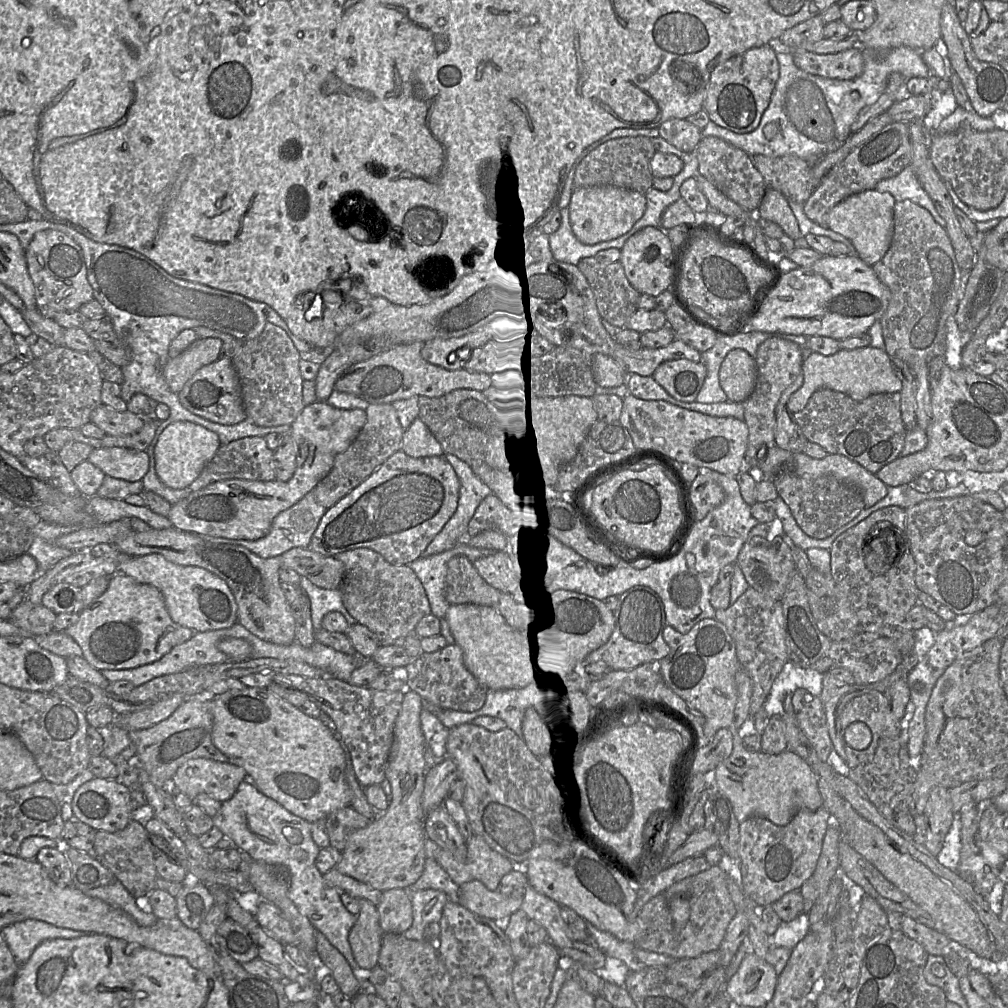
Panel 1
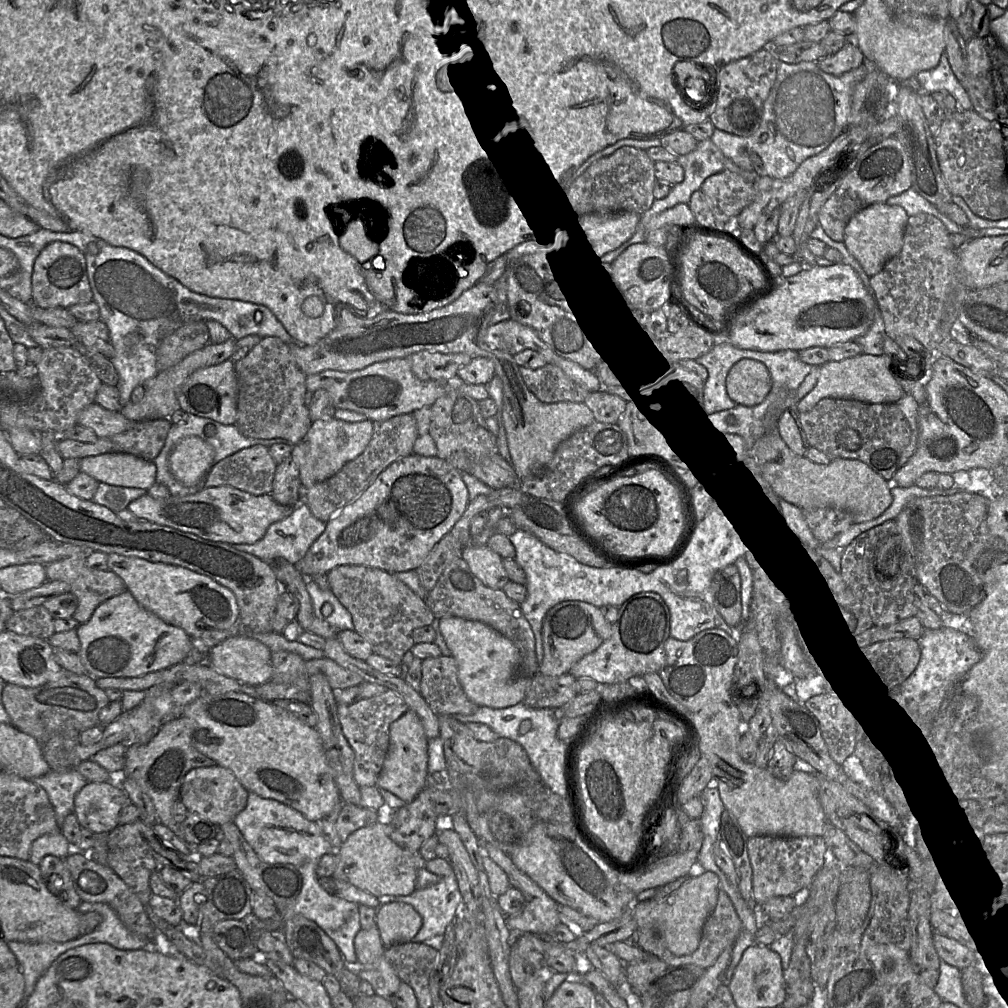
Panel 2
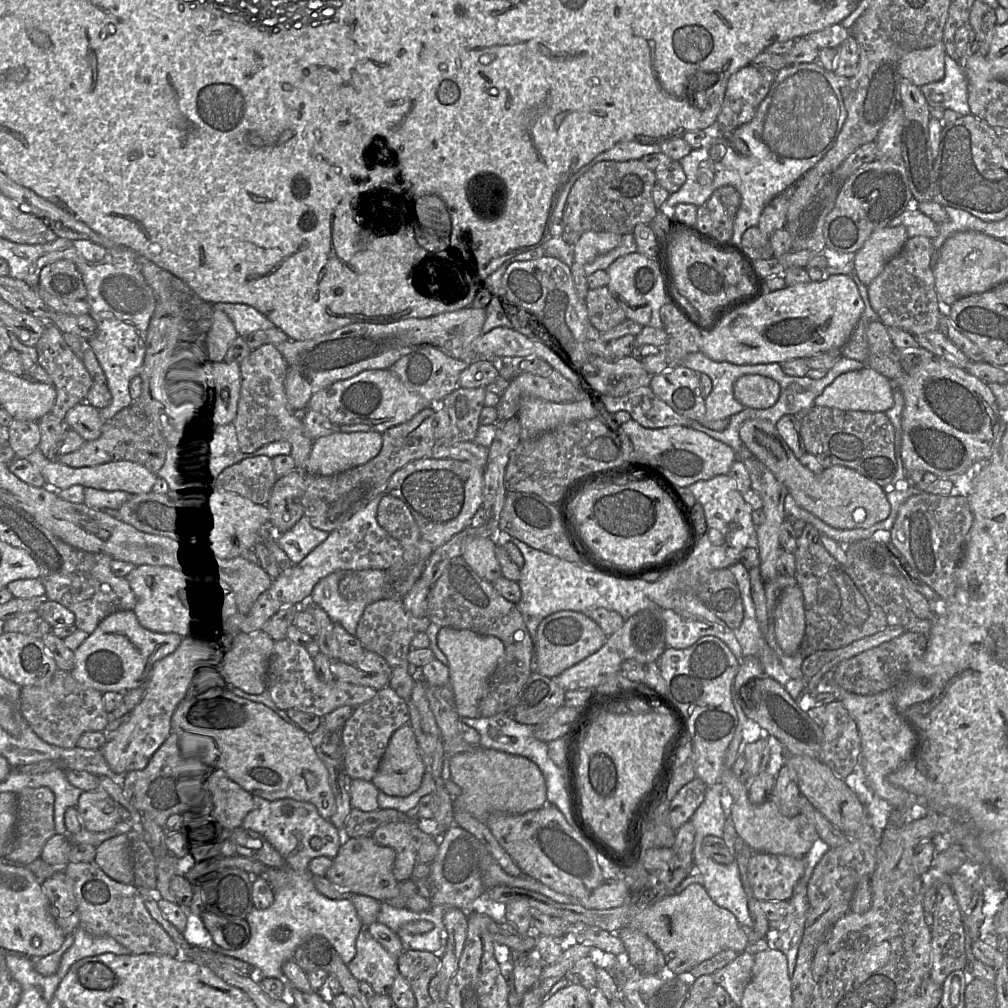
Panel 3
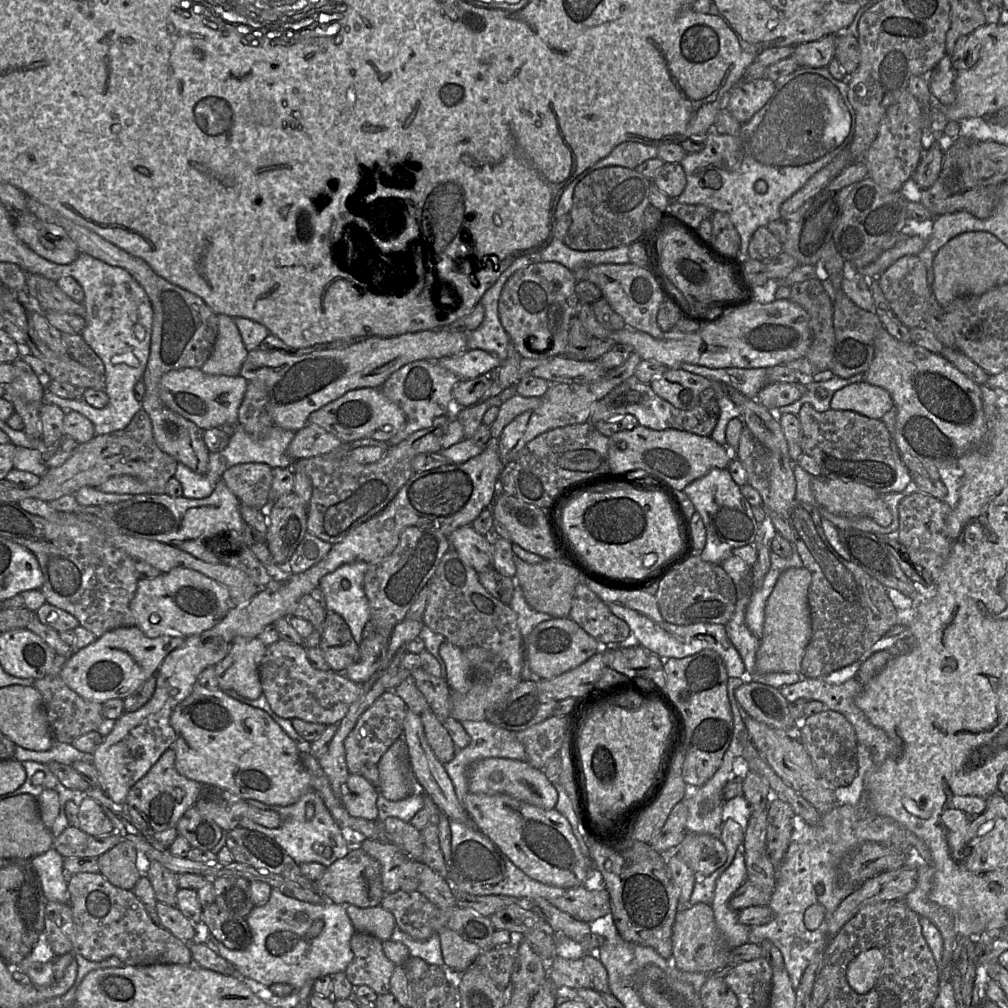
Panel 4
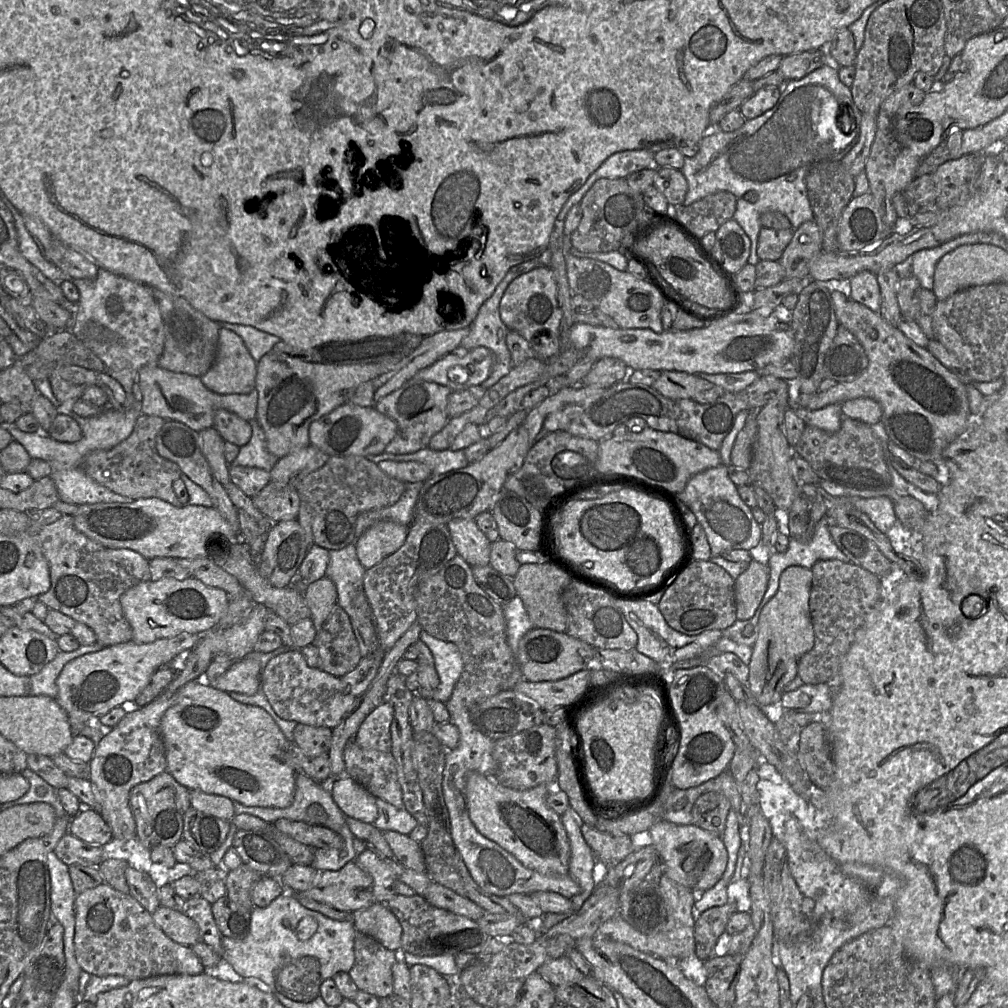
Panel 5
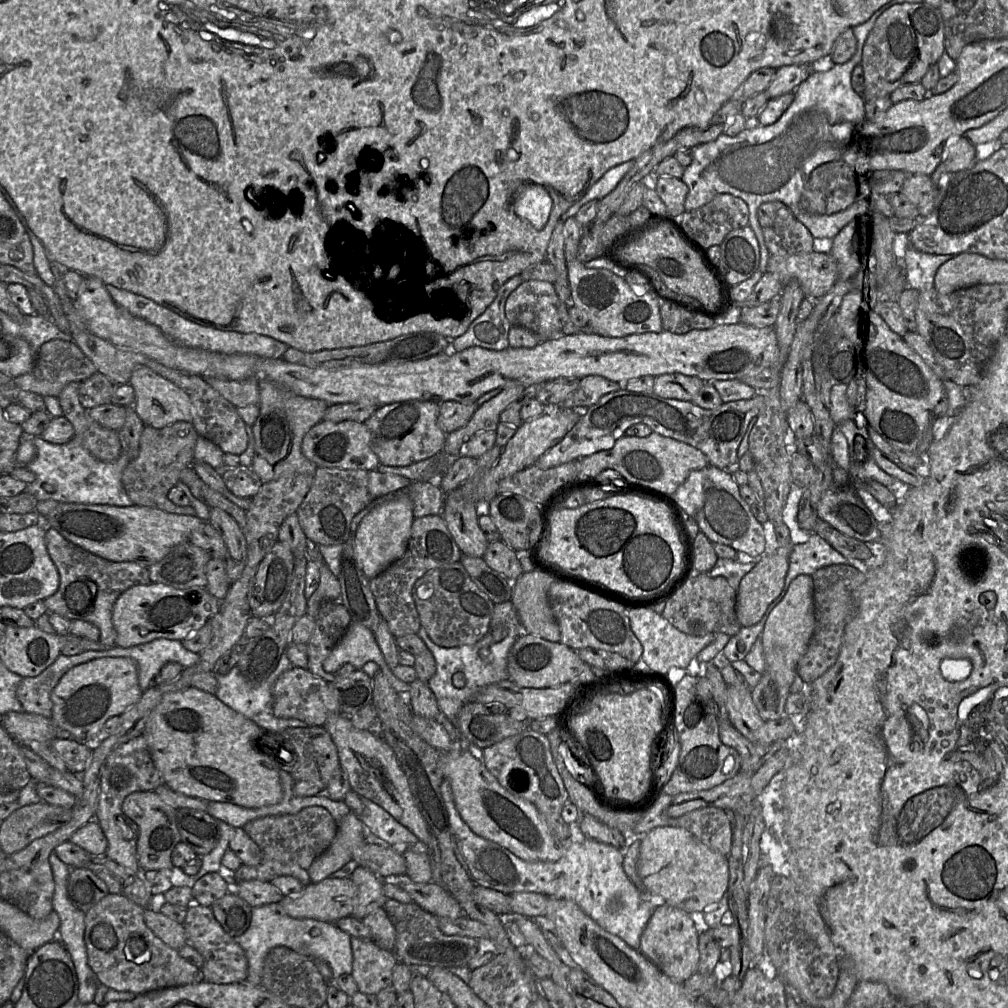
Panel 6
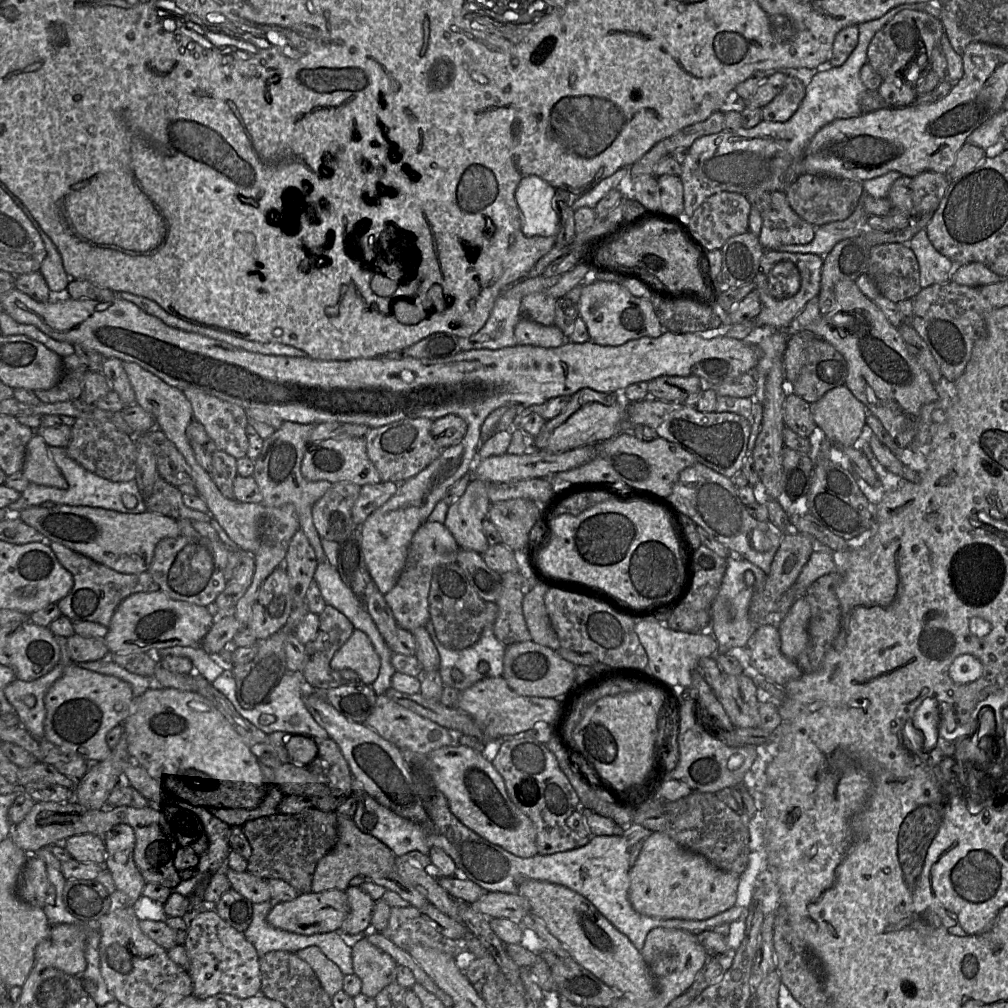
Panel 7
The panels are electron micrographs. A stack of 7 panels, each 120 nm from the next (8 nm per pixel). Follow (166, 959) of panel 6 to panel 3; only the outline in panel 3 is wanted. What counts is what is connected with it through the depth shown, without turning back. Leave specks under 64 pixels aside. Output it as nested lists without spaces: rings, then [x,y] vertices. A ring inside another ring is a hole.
[[[69,862],[63,870],[73,886],[80,917],[79,927],[95,937],[113,938],[128,948],[130,955],[178,956],[175,942],[151,917],[136,886],[111,879],[94,862]]]

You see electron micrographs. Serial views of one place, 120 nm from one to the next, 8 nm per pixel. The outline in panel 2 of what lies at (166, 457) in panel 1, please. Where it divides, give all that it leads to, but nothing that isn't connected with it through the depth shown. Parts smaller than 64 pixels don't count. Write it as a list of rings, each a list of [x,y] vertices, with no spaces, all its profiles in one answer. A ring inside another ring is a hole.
[[[197,436],[182,439],[169,455],[169,469],[173,477],[185,486],[203,481],[214,464],[212,446]]]

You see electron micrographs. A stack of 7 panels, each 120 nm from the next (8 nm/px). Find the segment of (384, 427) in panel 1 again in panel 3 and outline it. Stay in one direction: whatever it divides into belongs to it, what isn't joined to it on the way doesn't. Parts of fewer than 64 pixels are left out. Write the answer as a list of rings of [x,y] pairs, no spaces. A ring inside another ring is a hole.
[[[430,405],[411,420],[382,433],[381,451],[367,463],[330,476],[305,474],[303,507],[304,515],[309,519],[310,524],[314,528],[327,532],[337,529],[382,493],[397,470],[411,461],[430,457],[436,444],[434,437],[436,422],[432,417],[435,409],[437,405]]]

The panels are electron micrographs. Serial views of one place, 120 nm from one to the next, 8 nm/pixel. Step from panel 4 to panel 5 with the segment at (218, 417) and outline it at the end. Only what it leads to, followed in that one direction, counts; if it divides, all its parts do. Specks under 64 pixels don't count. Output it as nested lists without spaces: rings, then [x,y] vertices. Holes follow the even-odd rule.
[[[148,365],[139,370],[137,383],[142,391],[141,414],[179,421],[197,432],[213,427],[214,413],[218,409],[233,412],[248,422],[256,419],[258,406],[256,389],[247,394],[218,394],[209,390],[197,376]]]

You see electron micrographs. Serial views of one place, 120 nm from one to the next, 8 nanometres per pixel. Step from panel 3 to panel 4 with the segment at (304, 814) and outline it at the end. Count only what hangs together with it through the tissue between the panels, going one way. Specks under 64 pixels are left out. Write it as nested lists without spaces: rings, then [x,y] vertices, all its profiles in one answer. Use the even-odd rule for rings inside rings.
[[[314,790],[308,791],[301,796],[297,802],[288,806],[269,805],[257,800],[246,801],[258,809],[277,812],[280,817],[280,826],[277,828],[268,828],[246,817],[240,820],[239,826],[249,830],[258,831],[275,840],[298,865],[302,863],[315,862],[329,867],[335,861],[345,857],[348,854],[349,847],[346,840],[347,832],[344,832],[337,825],[323,799]],[[308,802],[313,802],[315,807],[315,813],[310,819],[307,819],[305,816],[306,804]],[[316,843],[323,845],[325,848],[331,848],[331,856],[324,857],[317,854],[313,849],[313,845]],[[277,888],[271,889],[268,902],[254,907],[245,918],[252,935],[250,945],[244,950],[227,948],[218,941],[202,921],[193,924],[195,936],[189,942],[204,943],[231,963],[238,977],[254,981],[261,989],[278,982],[285,982],[292,989],[303,987],[308,981],[344,972],[353,961],[351,938],[356,932],[346,907],[333,902],[312,904],[291,898]],[[322,920],[324,927],[314,938],[308,938],[311,925]]]

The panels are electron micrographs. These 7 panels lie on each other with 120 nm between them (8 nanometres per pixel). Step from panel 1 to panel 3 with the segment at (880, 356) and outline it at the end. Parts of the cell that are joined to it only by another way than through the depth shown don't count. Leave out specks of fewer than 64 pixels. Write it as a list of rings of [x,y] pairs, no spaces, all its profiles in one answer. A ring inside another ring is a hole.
[[[866,366],[839,375],[814,400],[815,406],[864,412],[886,412],[893,404],[892,381]]]

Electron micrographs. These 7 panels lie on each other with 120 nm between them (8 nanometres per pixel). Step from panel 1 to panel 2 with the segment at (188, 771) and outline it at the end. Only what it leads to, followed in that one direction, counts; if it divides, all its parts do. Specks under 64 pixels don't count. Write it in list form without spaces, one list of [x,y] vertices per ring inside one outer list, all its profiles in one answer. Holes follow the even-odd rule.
[[[220,765],[191,769],[184,777],[180,801],[189,813],[196,813],[201,818],[217,826],[233,822],[235,817],[245,809],[249,791],[240,783],[234,773]]]

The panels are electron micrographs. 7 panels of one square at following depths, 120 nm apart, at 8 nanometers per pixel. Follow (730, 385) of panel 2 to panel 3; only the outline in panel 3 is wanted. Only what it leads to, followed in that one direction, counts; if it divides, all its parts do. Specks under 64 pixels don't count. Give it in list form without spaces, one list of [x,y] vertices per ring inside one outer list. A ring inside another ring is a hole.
[[[745,374],[735,381],[733,394],[743,407],[765,409],[777,402],[780,396],[780,385],[769,377]]]

